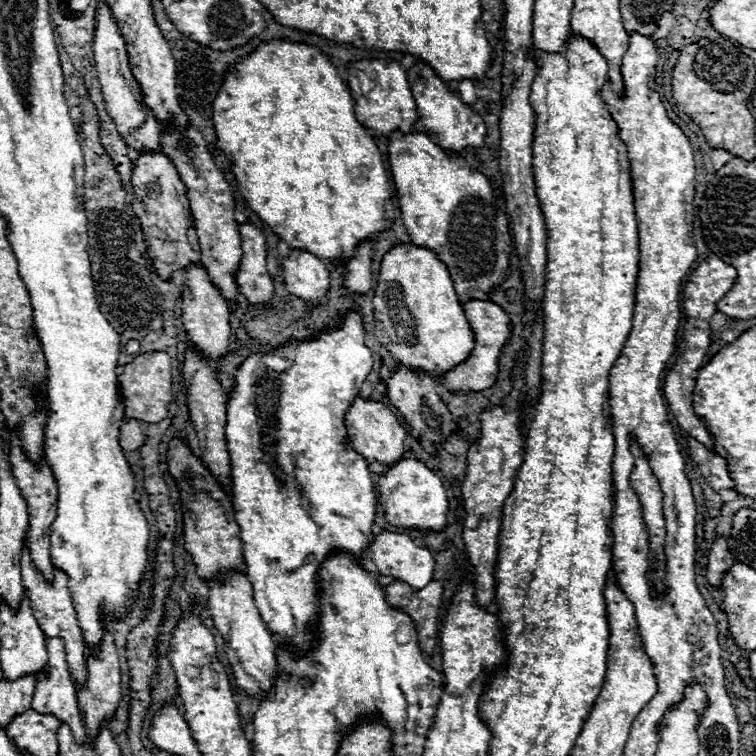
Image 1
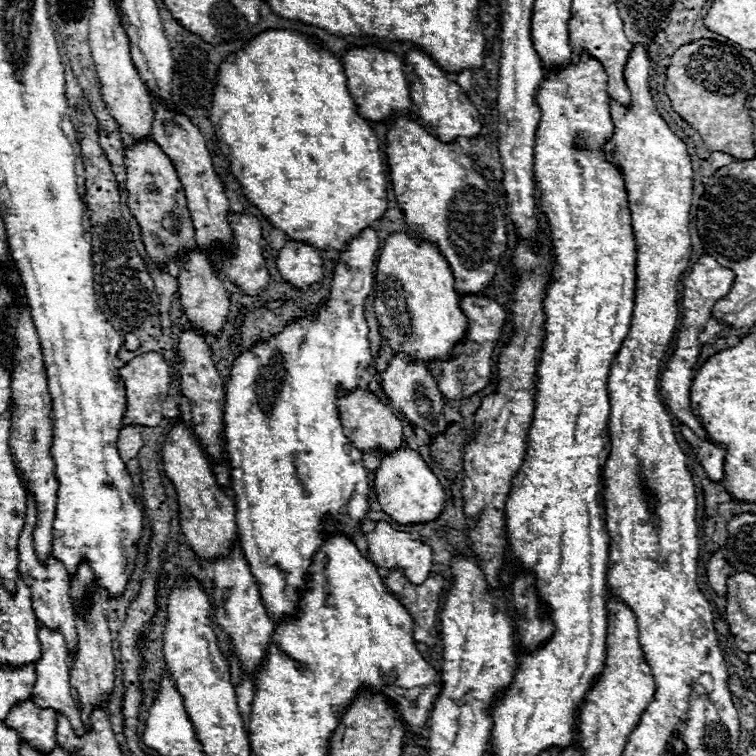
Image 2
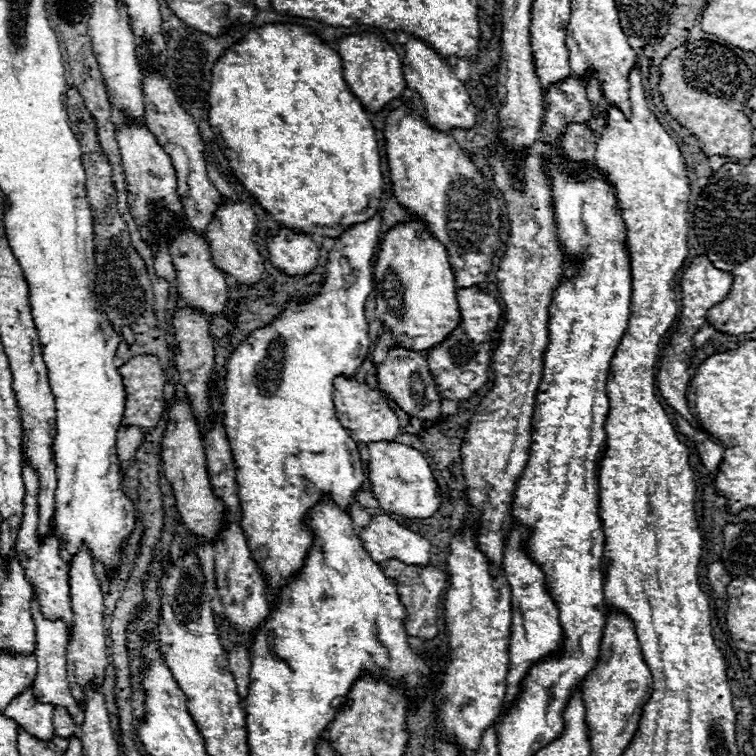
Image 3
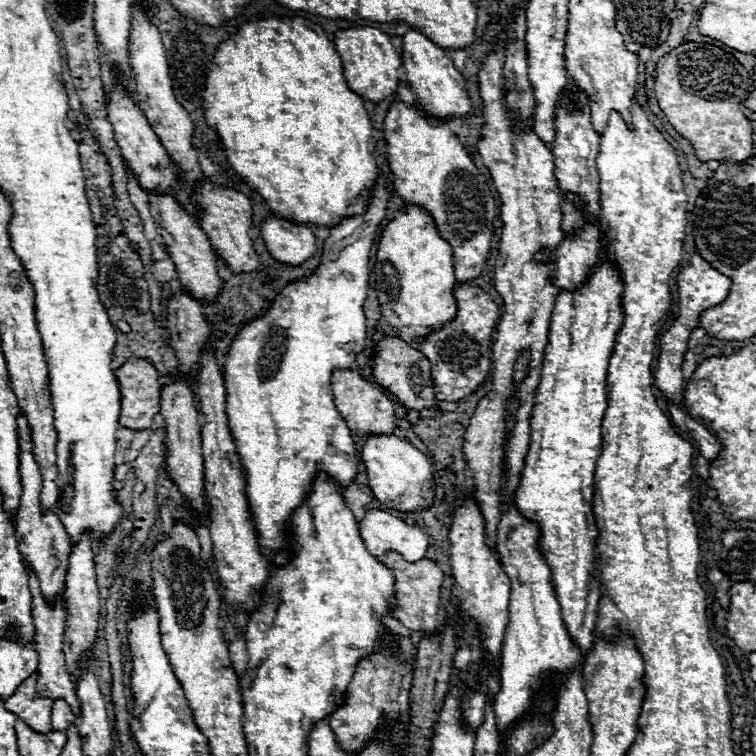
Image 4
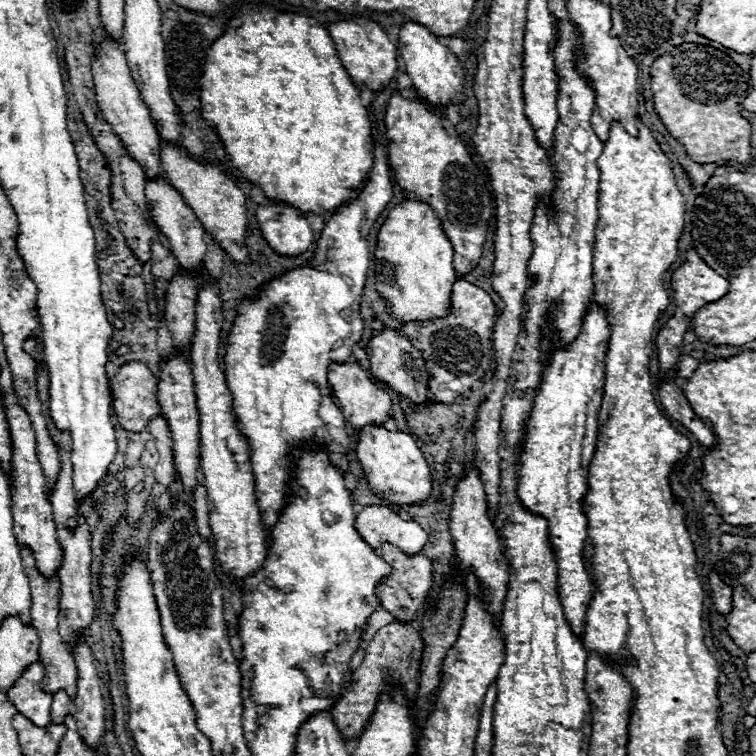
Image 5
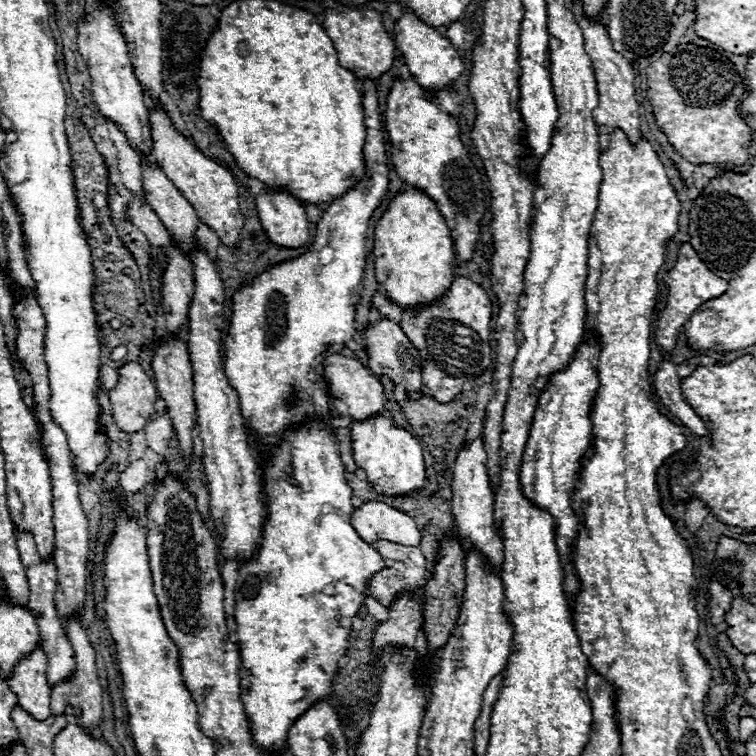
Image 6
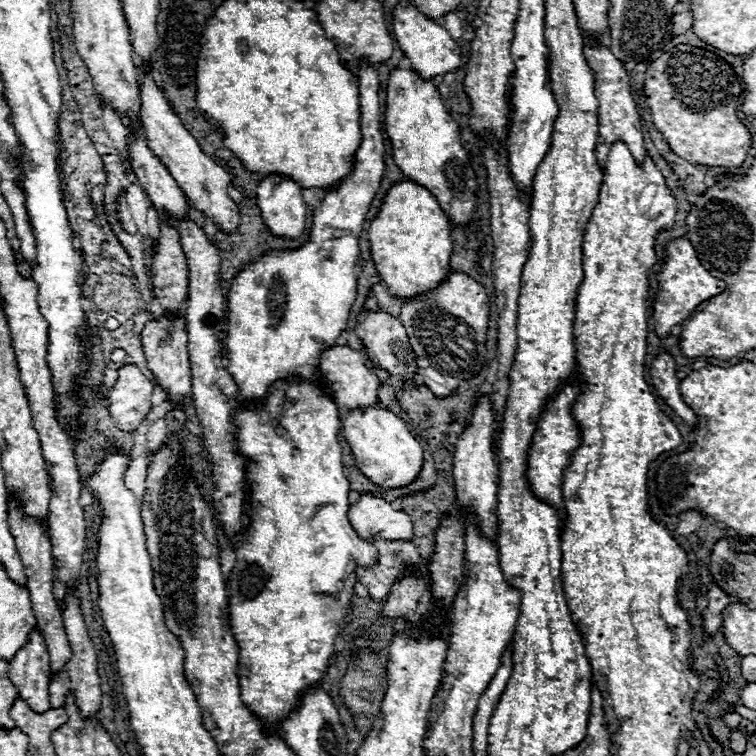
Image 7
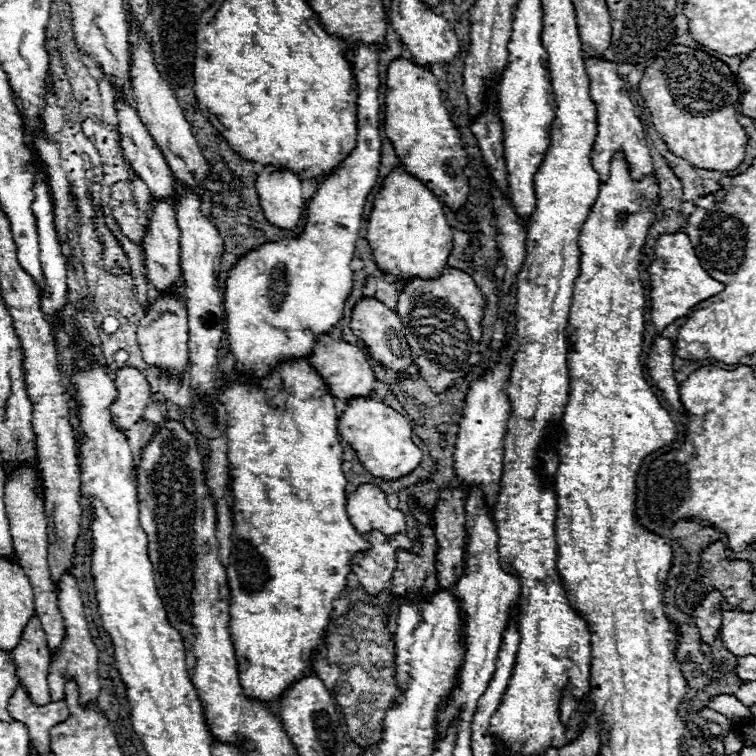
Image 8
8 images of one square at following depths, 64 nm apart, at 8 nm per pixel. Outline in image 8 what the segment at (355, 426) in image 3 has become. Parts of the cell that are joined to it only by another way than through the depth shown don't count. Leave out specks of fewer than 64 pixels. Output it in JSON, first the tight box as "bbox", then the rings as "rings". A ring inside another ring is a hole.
{"bbox":[312,334,376,400],"rings":[[[330,334],[316,336],[316,344],[312,350],[312,364],[320,372],[320,376],[324,376],[324,382],[328,384],[332,396],[340,400],[348,400],[352,396],[370,396],[370,392],[374,390],[376,376],[372,372],[368,356],[364,354],[362,348],[346,342],[344,338],[334,338]]]}

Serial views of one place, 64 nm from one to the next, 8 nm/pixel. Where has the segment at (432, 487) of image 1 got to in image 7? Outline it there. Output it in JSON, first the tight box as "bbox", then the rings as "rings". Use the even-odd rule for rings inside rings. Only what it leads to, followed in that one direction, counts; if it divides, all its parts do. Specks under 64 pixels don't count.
{"bbox":[342,404,422,488],"rings":[[[380,404],[350,410],[342,422],[342,434],[356,456],[356,466],[364,476],[382,488],[404,486],[412,482],[422,468],[422,446],[414,440],[406,422],[390,410],[380,408]]]}

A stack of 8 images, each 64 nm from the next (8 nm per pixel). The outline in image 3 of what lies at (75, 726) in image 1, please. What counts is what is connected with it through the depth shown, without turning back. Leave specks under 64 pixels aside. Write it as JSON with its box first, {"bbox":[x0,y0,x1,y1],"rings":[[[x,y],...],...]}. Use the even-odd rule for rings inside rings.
{"bbox":[32,594,84,724],"rings":[[[36,594],[32,596],[32,618],[36,624],[36,660],[38,660],[38,672],[36,672],[36,680],[34,680],[34,696],[38,702],[50,702],[50,704],[64,704],[72,716],[72,720],[76,724],[84,722],[84,710],[80,706],[80,702],[76,702],[72,698],[70,692],[70,684],[66,678],[66,644],[68,644],[68,630],[66,624],[62,620],[46,620],[40,612],[40,604],[36,602]]]}

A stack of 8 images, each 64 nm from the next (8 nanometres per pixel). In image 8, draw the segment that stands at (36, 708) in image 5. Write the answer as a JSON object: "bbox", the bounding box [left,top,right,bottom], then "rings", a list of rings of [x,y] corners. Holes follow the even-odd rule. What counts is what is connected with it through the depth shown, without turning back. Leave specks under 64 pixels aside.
{"bbox":[14,614,50,704],"rings":[[[36,614],[28,620],[20,644],[14,648],[14,662],[18,666],[18,680],[24,684],[26,692],[34,700],[34,704],[50,702],[48,688],[48,668],[50,668],[50,650],[46,642],[46,634],[40,626]]]}

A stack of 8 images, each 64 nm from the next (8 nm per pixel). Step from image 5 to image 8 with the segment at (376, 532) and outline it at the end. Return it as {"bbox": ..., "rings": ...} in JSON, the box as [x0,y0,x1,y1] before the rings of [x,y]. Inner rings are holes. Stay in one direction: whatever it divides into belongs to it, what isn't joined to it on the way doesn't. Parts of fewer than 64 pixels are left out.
{"bbox":[346,484,406,534],"rings":[[[362,484],[356,488],[356,492],[352,496],[348,496],[346,500],[346,510],[348,510],[348,516],[350,516],[350,522],[354,524],[354,528],[362,534],[370,532],[370,530],[378,530],[382,534],[398,534],[398,532],[404,532],[406,530],[406,520],[404,520],[404,514],[400,510],[394,510],[388,506],[386,502],[386,494],[374,486],[374,484]]]}

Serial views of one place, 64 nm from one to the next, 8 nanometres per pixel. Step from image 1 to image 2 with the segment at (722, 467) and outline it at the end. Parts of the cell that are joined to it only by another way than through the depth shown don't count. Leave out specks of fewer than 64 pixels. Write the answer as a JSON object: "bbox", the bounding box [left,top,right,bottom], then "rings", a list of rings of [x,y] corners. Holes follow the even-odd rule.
{"bbox":[680,426,724,482],"rings":[[[680,426],[682,428],[682,436],[694,446],[696,456],[700,460],[700,464],[704,466],[706,474],[710,476],[712,482],[720,482],[722,480],[722,466],[724,466],[724,450],[718,448],[714,442],[710,440],[700,440],[688,426]]]}

